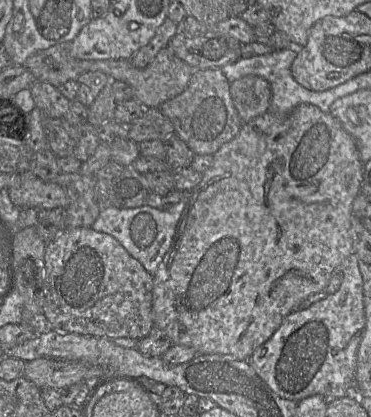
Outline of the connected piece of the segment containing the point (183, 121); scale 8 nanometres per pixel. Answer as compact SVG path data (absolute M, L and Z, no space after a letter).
M220 68L194 70L186 89L158 107L195 155L213 155L243 124L231 98L230 84Z

